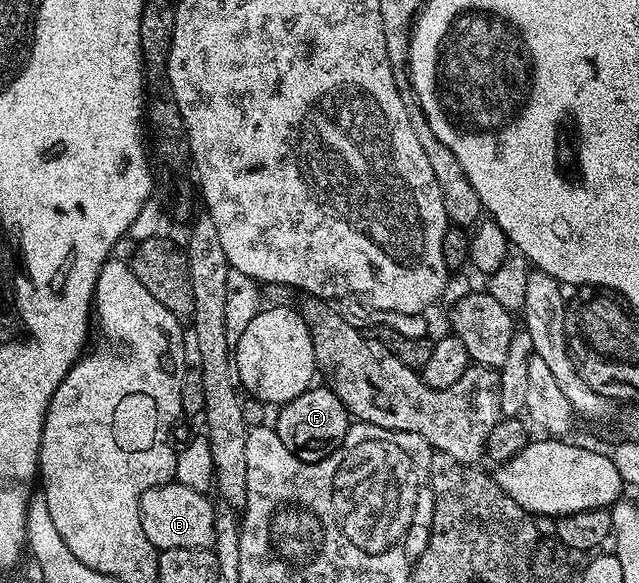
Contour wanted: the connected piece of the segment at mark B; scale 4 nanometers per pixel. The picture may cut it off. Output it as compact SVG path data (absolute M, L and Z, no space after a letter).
M174 480L163 486L149 488L149 492L141 496L139 505L141 528L145 528L149 544L158 551L169 548L212 549L215 544L216 507L209 499L207 494L197 492L193 488L185 488L185 484Z

